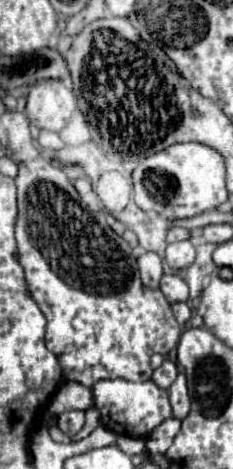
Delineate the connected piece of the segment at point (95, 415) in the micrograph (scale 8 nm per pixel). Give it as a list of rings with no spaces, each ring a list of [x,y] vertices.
[[[89,407],[85,413],[87,413],[87,423],[85,423],[85,427],[73,437],[73,441],[83,439],[85,435],[89,435],[89,433],[99,425],[99,411],[97,411],[97,407]]]

